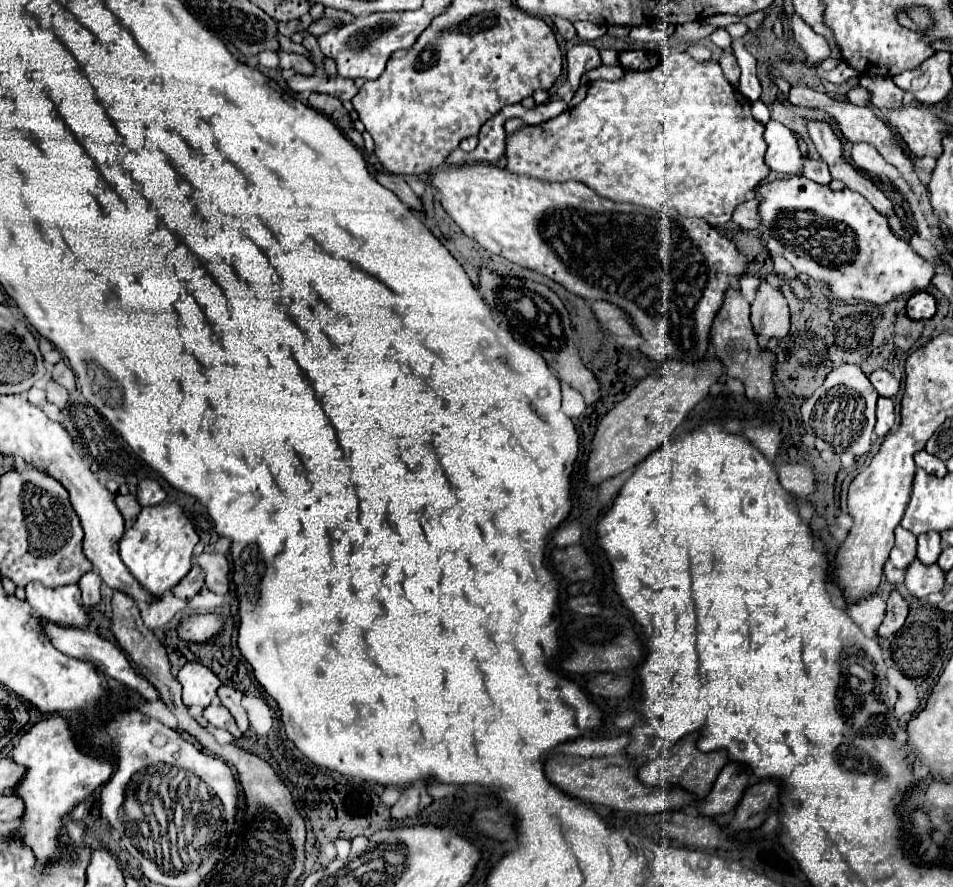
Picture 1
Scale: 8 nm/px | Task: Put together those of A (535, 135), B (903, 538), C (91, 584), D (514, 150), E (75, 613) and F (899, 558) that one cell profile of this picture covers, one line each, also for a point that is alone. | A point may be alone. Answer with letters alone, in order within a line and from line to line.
A D
B F
C
E

